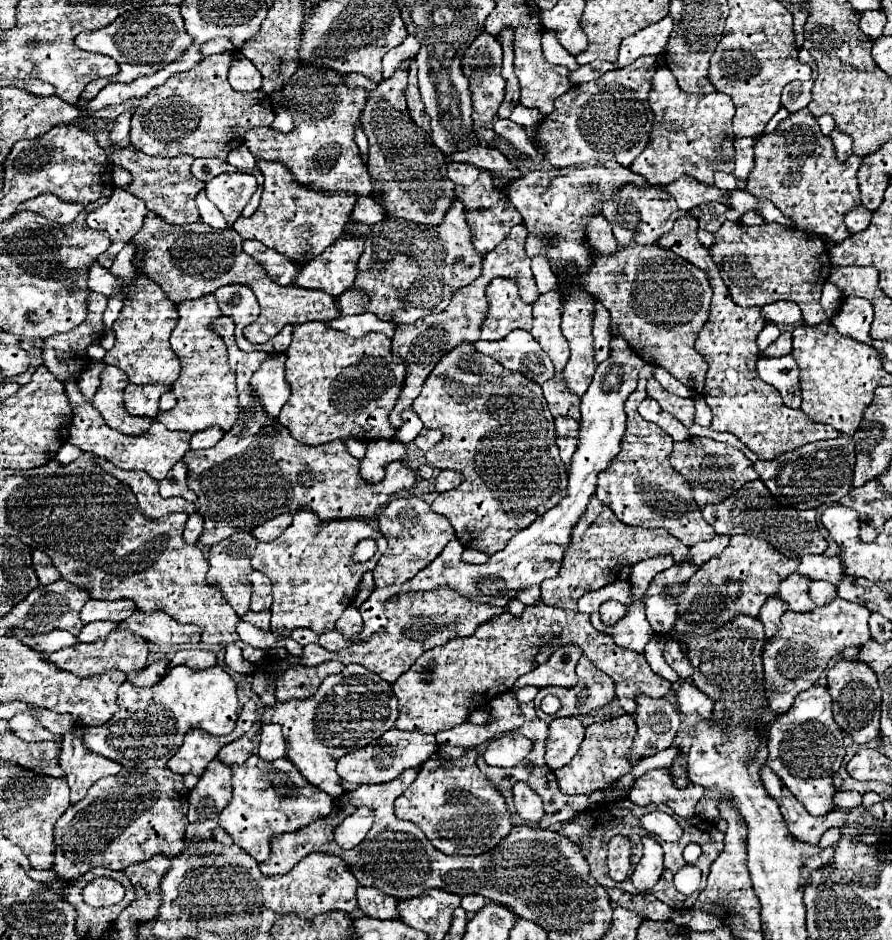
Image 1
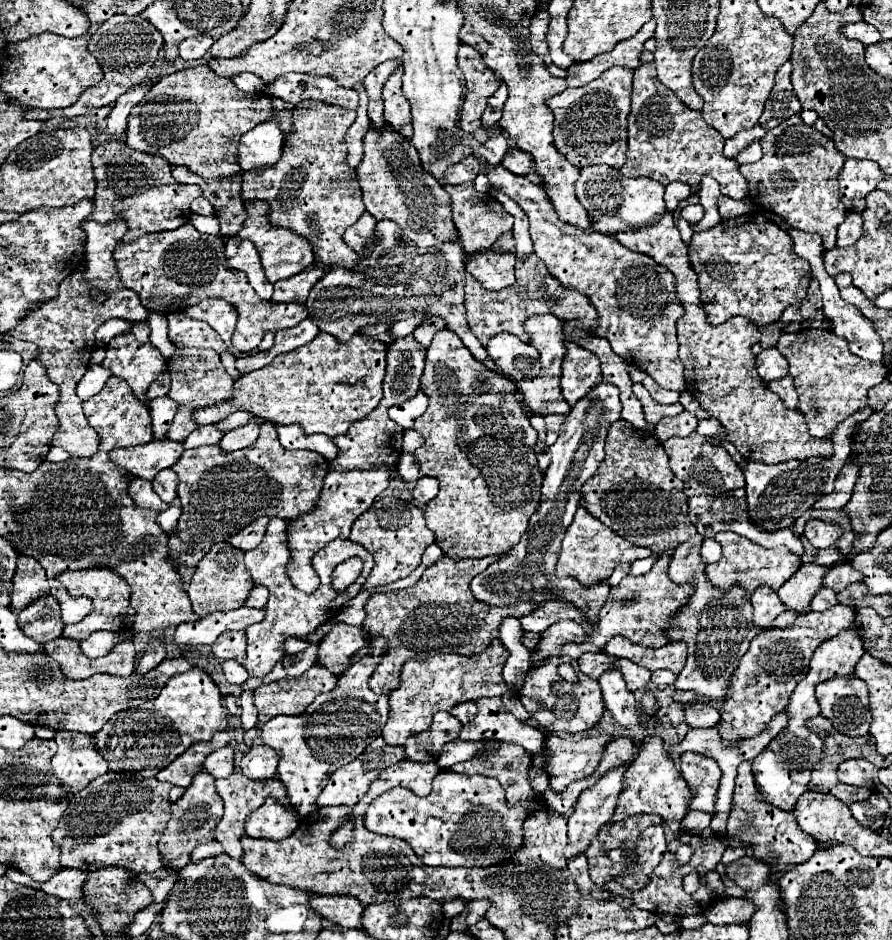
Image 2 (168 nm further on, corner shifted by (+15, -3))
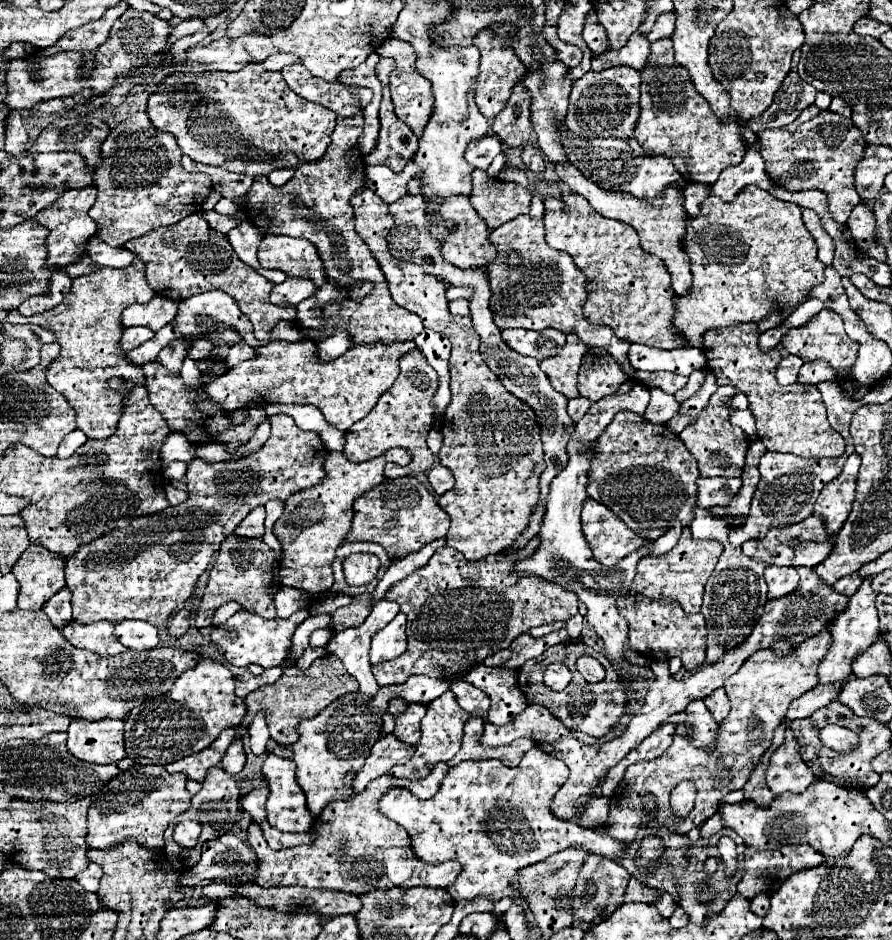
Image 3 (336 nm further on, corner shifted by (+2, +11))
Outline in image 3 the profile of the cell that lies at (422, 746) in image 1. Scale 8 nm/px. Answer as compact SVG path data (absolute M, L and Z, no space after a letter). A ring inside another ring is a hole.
M395 734L381 736L371 748L371 754L367 756L363 768L355 774L353 792L355 794L363 792L371 780L387 774L395 764L405 764L405 760L409 760L411 754L413 754L413 746L397 740Z

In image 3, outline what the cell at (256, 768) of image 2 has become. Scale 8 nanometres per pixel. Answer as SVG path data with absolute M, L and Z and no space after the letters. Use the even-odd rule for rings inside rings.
M267 752L261 770L263 770L265 778L269 780L269 792L271 792L267 798L267 804L265 804L267 822L281 832L307 832L311 828L313 816L305 804L305 792L301 792L301 788L297 788L293 760Z

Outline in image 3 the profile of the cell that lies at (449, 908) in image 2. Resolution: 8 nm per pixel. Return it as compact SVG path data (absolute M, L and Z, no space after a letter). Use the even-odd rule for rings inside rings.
M533 746L517 768L505 766L501 760L481 760L481 762L461 762L449 768L439 792L431 800L415 798L407 788L389 788L379 800L379 812L389 820L401 824L413 842L413 850L429 864L441 864L445 860L457 860L463 866L461 876L447 888L453 900L473 900L477 896L499 896L509 888L509 880L519 868L537 864L545 860L549 854L555 854L567 846L583 846L593 854L603 854L607 858L617 858L623 854L627 846L601 832L593 832L589 828L581 828L571 820L561 820L551 812L551 800L565 784L569 776L569 768L557 760L541 752Z

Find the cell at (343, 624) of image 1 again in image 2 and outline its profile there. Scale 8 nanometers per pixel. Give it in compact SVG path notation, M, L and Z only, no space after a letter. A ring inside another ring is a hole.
M336 622L334 628L320 640L318 664L326 666L334 676L346 674L352 656L366 646L364 626L348 626Z

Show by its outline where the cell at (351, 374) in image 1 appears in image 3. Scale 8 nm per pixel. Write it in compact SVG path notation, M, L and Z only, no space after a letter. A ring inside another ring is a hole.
M299 340L299 342L269 342L261 348L257 348L257 358L241 362L233 366L229 372L215 376L211 382L205 384L205 394L209 396L211 402L219 404L221 410L239 410L239 408L255 408L255 406L267 406L273 402L281 404L313 404L317 406L325 420L331 422L335 428L347 432L349 426L361 418L365 418L375 402L379 400L381 394L385 394L393 382L397 380L399 374L399 364L397 360L413 350L415 342L393 342L393 344L383 344L383 342L371 342L371 344L355 344L349 348L345 354L341 354L337 360L321 360L317 352L315 340Z

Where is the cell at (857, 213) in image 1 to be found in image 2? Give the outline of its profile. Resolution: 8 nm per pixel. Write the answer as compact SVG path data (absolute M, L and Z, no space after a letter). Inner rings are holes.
M848 212L846 220L838 226L838 240L836 246L850 246L862 236L862 218L860 214Z

